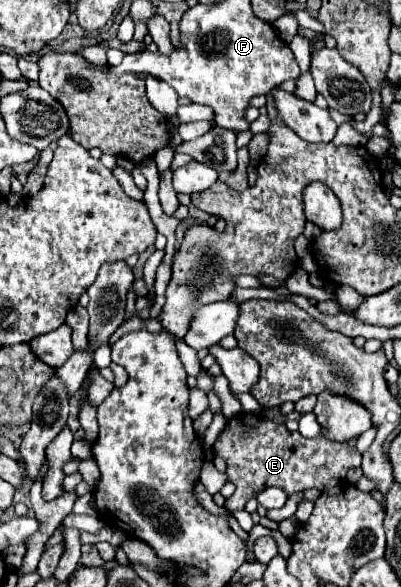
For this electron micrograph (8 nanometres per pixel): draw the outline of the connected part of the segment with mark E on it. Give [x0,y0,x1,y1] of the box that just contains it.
[214,413,360,509]

